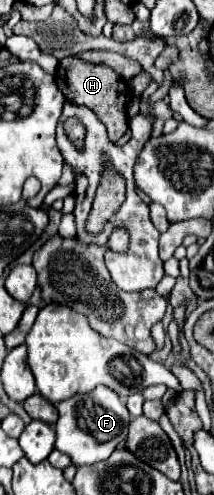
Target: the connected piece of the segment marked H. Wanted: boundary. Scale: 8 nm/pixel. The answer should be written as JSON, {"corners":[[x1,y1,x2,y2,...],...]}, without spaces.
{"corners":[[67,56,59,62,55,80,67,100,71,100,73,104,79,104,79,106,87,106,99,116,99,120,105,124,109,140,113,144,127,132,129,126,127,126,125,106,131,100,131,90,129,90,127,82,113,68,103,66,103,64,87,64,73,56]]}

